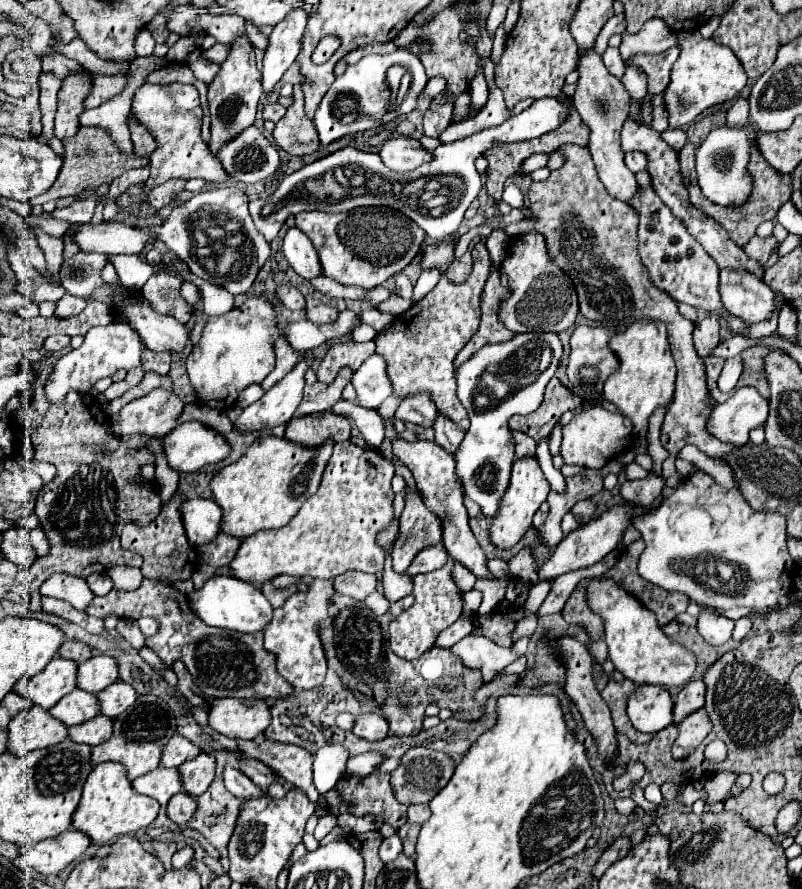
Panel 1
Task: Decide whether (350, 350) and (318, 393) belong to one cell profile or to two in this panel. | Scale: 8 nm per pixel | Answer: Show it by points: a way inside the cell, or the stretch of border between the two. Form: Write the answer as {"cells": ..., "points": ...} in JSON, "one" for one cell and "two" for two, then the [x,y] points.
{"cells":"two","points":[[318,380],[329,384],[329,382],[336,378],[340,369],[345,366],[351,367],[353,372]]}

